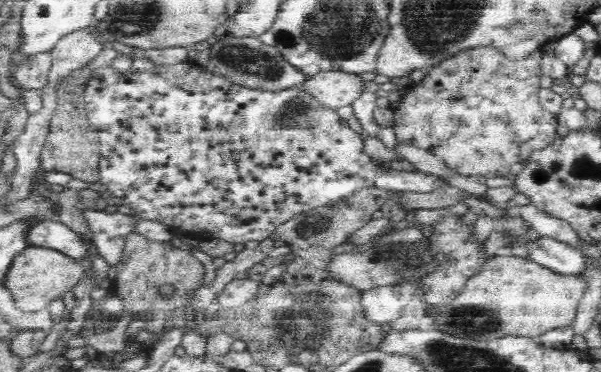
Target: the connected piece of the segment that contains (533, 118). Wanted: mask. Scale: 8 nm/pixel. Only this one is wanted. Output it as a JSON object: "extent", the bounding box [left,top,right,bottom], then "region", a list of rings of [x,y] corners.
{"extent":[393,46,558,179],"region":[[[476,46],[473,48],[464,48],[460,52],[456,52],[455,55],[442,60],[436,66],[432,66],[430,72],[426,77],[420,81],[413,83],[406,90],[401,93],[401,105],[393,110],[395,117],[393,130],[397,138],[398,143],[407,143],[417,146],[418,148],[423,148],[432,152],[436,157],[443,160],[445,164],[454,170],[458,174],[464,176],[471,175],[483,175],[486,179],[492,178],[494,176],[505,176],[509,173],[510,166],[515,162],[524,163],[527,158],[535,150],[540,150],[541,148],[546,148],[548,144],[556,138],[556,128],[558,128],[558,119],[555,117],[555,113],[548,112],[538,101],[537,91],[541,88],[540,79],[542,78],[542,72],[540,68],[540,50],[534,51],[531,55],[528,55],[522,60],[510,60],[501,50],[488,46]]]}

